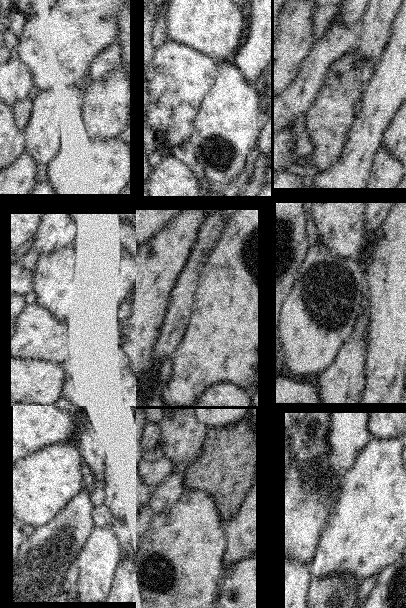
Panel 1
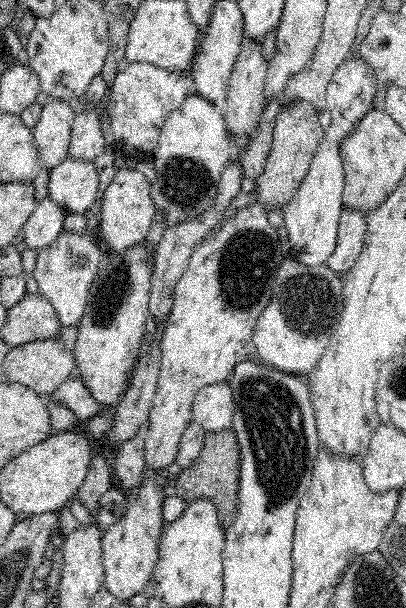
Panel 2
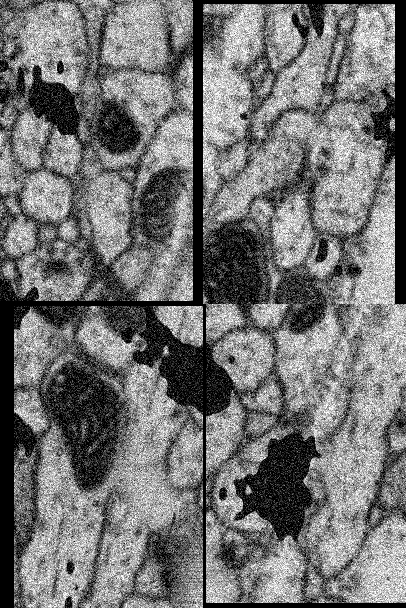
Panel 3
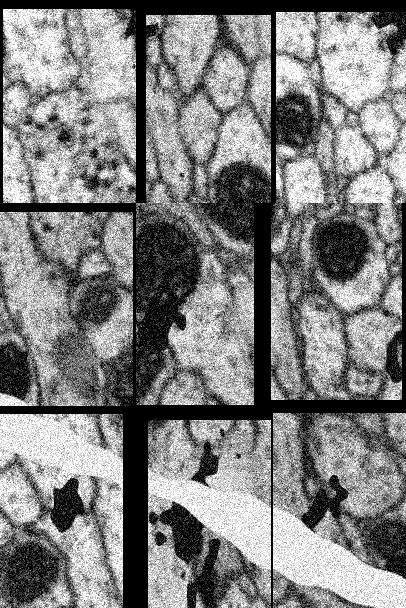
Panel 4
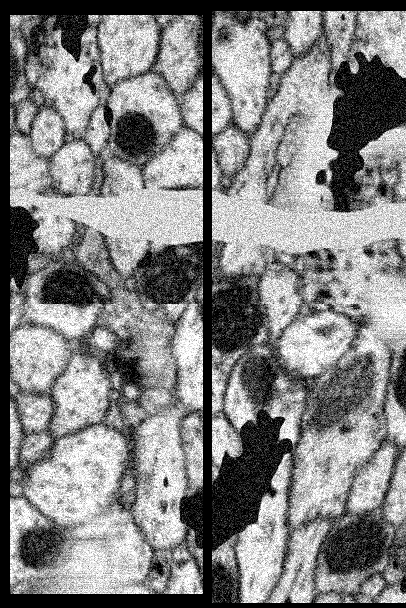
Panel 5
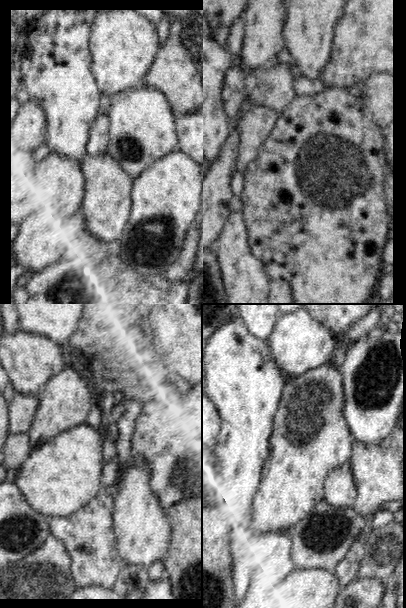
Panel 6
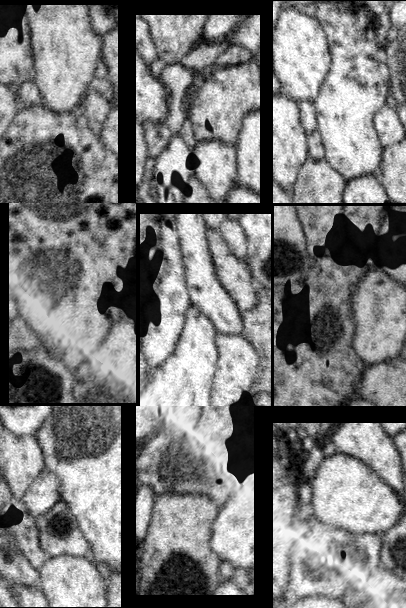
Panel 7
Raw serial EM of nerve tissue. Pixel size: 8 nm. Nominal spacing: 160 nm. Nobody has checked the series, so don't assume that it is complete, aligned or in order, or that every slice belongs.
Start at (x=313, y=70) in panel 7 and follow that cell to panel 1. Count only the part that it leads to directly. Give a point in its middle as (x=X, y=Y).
(x=202, y=15)

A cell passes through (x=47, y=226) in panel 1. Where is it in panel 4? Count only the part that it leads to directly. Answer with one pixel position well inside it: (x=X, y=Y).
(x=388, y=227)

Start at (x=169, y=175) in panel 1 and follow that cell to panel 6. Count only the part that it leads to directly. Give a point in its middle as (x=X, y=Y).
(x=107, y=201)

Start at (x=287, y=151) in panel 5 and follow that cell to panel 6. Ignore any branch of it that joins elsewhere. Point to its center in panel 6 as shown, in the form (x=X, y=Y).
(x=258, y=123)

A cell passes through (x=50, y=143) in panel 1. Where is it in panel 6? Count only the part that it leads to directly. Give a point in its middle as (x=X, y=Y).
(x=29, y=130)

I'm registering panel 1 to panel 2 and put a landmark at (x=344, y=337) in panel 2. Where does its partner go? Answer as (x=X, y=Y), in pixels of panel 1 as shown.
(x=365, y=329)

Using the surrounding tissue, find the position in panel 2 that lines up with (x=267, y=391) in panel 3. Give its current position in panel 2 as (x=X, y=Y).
(x=59, y=395)

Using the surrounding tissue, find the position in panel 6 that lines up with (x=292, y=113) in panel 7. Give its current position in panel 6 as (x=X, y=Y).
(x=121, y=112)

